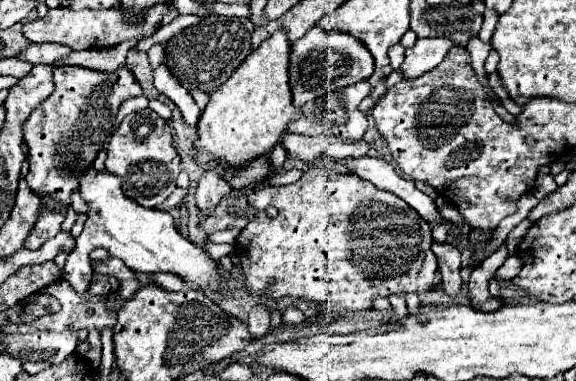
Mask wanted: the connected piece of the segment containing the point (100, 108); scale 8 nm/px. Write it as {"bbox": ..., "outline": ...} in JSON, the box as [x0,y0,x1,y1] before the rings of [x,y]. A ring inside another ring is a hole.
{"bbox":[23,66,141,250],"outline":[[[61,66],[53,70],[53,82],[53,94],[43,100],[23,124],[25,142],[29,146],[29,174],[25,180],[29,182],[33,194],[41,198],[37,226],[33,226],[33,234],[25,240],[25,248],[29,250],[37,250],[59,232],[69,208],[69,196],[77,190],[81,172],[93,164],[99,150],[115,130],[119,106],[129,98],[141,96],[141,86],[127,66],[111,74],[89,68]]]}

